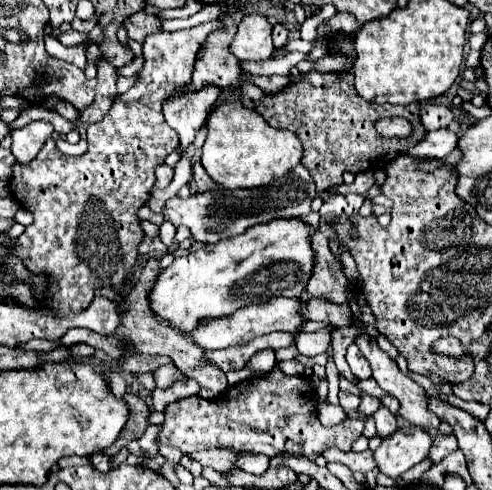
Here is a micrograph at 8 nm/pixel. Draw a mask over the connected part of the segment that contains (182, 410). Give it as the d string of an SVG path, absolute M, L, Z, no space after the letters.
M277 366L267 372L265 376L249 378L237 386L231 386L227 392L227 400L215 400L213 410L203 410L203 400L199 396L189 396L179 402L173 402L165 408L165 424L159 432L161 444L177 446L181 452L195 452L199 448L217 448L217 446L231 446L235 452L261 452L269 458L279 454L293 454L293 456L307 456L315 460L325 448L339 448L343 452L351 450L351 444L361 436L363 420L343 420L337 426L323 426L317 414L317 392L311 378L305 376L289 376L281 372Z

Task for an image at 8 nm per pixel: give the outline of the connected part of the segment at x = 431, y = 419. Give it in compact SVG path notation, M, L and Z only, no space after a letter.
M359 334L359 336L355 338L355 344L357 348L363 352L363 356L369 360L369 364L371 364L371 368L373 368L373 378L377 380L377 384L379 384L385 392L389 392L391 396L395 396L395 398L401 402L399 416L403 416L407 422L411 422L411 424L415 424L415 426L421 426L421 428L437 428L441 420L439 420L435 414L431 414L431 412L427 410L425 390L423 390L421 386L417 386L411 378L407 378L407 376L399 370L399 366L395 364L395 360L391 360L389 354L383 352L383 350L379 348L379 344L377 344L375 340L371 340L367 334Z

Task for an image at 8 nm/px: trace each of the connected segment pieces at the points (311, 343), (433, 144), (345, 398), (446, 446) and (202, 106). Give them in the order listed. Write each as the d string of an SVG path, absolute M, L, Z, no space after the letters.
M319 330L319 332L311 332L311 334L299 334L299 340L295 346L297 346L299 354L313 358L313 356L325 352L329 342L331 342L329 330Z
M439 128L433 132L427 132L425 140L421 140L415 148L411 148L407 154L413 158L445 158L457 148L459 136L447 128Z
M341 390L341 392L339 392L339 404L341 404L345 410L353 410L353 408L359 406L359 396Z
M439 434L439 436L433 438L433 446L431 446L429 458L437 464L437 462L441 462L447 454L451 454L455 448L457 448L457 442L455 442L455 436L453 436L453 434L449 434L449 436Z
M201 86L197 90L173 96L163 104L163 114L167 124L173 130L177 130L181 138L179 148L185 148L193 142L195 134L205 124L207 112L213 108L221 92L223 92L221 86Z

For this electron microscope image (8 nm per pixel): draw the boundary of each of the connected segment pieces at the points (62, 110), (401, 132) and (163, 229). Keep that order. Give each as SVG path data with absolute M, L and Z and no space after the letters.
M59 102L59 104L55 106L55 110L57 110L65 120L71 120L71 122L79 116L79 110L77 110L75 106L71 106L69 102Z
M381 118L375 124L375 130L387 138L407 138L413 132L413 124L405 118Z
M164 221L161 225L160 225L160 234L159 237L161 239L161 241L164 244L172 244L173 240L174 240L174 236L176 234L176 227L171 224L170 222L166 222Z

